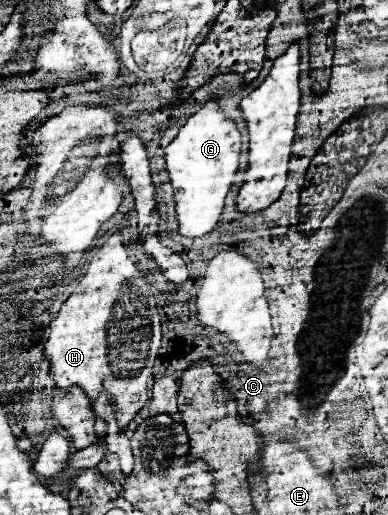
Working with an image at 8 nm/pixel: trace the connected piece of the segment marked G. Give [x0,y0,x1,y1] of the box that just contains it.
[164,98,240,236]

